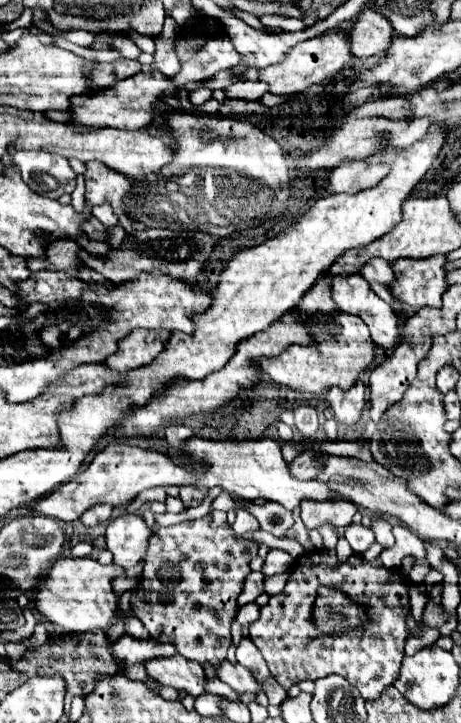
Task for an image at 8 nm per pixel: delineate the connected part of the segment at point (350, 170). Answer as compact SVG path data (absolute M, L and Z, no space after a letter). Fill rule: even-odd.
M348 159L348 161L344 161L344 165L332 169L326 189L328 189L328 193L354 195L366 187L376 185L388 171L390 171L390 167L386 167L384 163L368 163L362 159Z

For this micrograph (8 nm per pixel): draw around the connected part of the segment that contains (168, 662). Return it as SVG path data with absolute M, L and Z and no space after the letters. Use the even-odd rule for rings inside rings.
M174 655L168 659L154 659L148 661L146 671L152 679L156 679L158 683L172 687L176 691L184 691L190 697L200 697L206 693L204 685L206 685L206 673L200 665Z

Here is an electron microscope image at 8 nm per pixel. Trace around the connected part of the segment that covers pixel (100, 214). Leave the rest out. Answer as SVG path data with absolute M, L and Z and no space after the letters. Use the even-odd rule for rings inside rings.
M100 205L100 207L94 207L92 209L92 215L98 217L106 227L112 227L116 225L116 215L112 213L112 207L110 205Z

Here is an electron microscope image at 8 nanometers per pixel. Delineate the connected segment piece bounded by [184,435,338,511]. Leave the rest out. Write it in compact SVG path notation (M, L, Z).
M192 435L184 451L190 455L190 461L208 465L208 471L196 481L198 487L214 487L220 485L228 493L236 493L244 499L256 499L262 497L266 501L276 501L284 505L286 509L294 511L300 507L304 499L312 501L330 501L336 499L336 491L330 487L330 483L312 479L312 481L300 481L292 475L290 465L284 461L280 443L274 439L248 439L248 441L204 441L202 437Z

